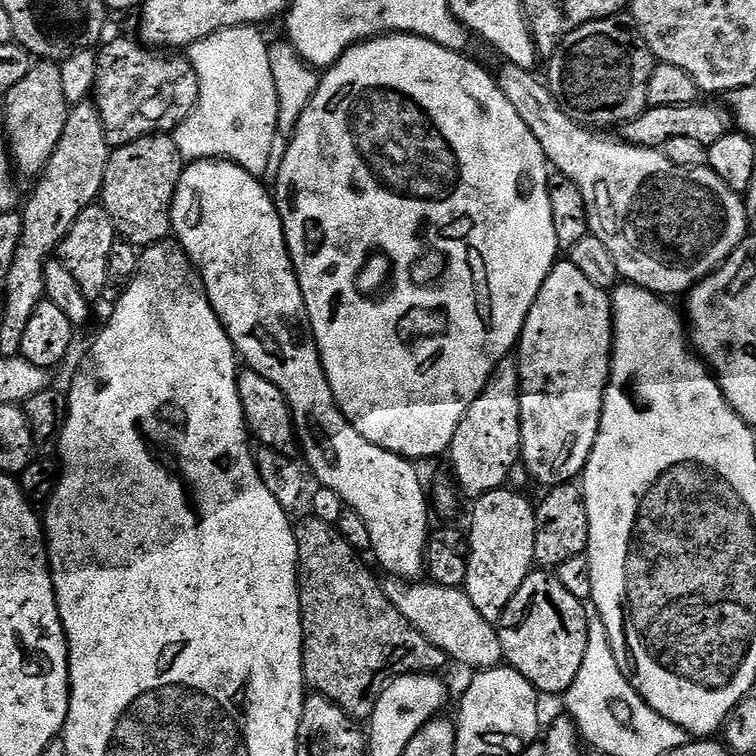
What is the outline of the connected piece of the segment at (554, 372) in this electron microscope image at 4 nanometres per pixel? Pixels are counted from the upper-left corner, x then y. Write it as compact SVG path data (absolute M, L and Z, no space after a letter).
M571 262L553 264L546 282L538 290L534 302L530 306L530 314L520 331L518 341L518 363L520 366L520 460L522 468L529 472L545 489L556 488L560 484L573 483L583 473L586 462L590 458L590 450L594 450L594 438L598 438L598 426L602 414L604 390L608 385L608 371L612 368L612 304L610 296L603 287L595 285Z

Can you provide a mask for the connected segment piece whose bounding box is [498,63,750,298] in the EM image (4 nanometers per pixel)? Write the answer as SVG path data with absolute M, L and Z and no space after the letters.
M505 63L504 69L501 70L500 76L498 72L498 83L506 94L506 98L510 98L510 106L514 106L514 110L518 110L518 118L522 118L522 122L526 122L526 126L530 126L530 130L534 134L534 138L538 142L538 146L542 146L544 156L548 160L549 165L553 169L560 171L559 175L565 180L569 180L578 188L582 196L582 202L586 208L588 215L588 230L593 237L596 238L600 244L601 249L612 259L612 264L621 272L623 279L629 284L637 284L640 288L645 288L658 296L665 298L672 298L675 292L681 294L687 293L700 280L705 280L713 272L717 272L724 263L730 258L730 254L734 254L737 246L743 242L750 232L750 225L748 222L748 206L743 199L736 198L732 200L716 201L706 189L700 184L695 184L691 180L691 175L685 174L681 169L672 164L670 158L664 155L660 148L643 148L637 144L630 144L623 139L607 140L607 135L597 134L595 131L589 130L587 127L578 125L572 121L565 112L556 105L556 99L552 97L551 92L548 91L547 83L543 79L540 80L535 75L535 71L527 68L519 68L513 64Z

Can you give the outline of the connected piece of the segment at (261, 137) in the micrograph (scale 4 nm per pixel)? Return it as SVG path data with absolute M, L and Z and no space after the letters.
M243 26L240 28L224 28L220 32L215 32L188 45L186 55L188 61L194 66L194 70L198 74L198 102L194 106L194 110L188 117L176 127L174 139L178 150L184 155L185 161L195 162L198 160L228 160L238 166L245 168L251 176L263 177L264 171L268 168L268 163L272 160L272 147L278 141L278 90L274 90L274 74L270 74L270 54L269 43L264 42L258 33L257 29L252 26Z

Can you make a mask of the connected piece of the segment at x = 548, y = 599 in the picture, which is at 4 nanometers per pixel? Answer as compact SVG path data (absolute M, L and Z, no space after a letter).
M533 570L518 586L518 594L510 598L498 622L506 664L521 672L545 697L559 697L578 678L588 641L589 613L584 608L551 571Z

